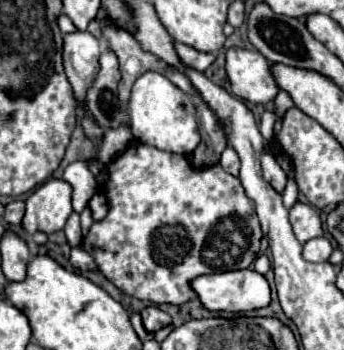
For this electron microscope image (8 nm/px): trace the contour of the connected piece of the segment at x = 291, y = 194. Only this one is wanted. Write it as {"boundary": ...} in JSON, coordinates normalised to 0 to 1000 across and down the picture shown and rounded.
{"boundary":[[[840,511],[840,517],[834,517],[834,529],[828,529],[828,546],[823,546],[823,580],[828,580],[828,591],[834,591],[834,597],[863,574],[863,557],[869,557],[863,523],[858,523],[852,511]]]}

